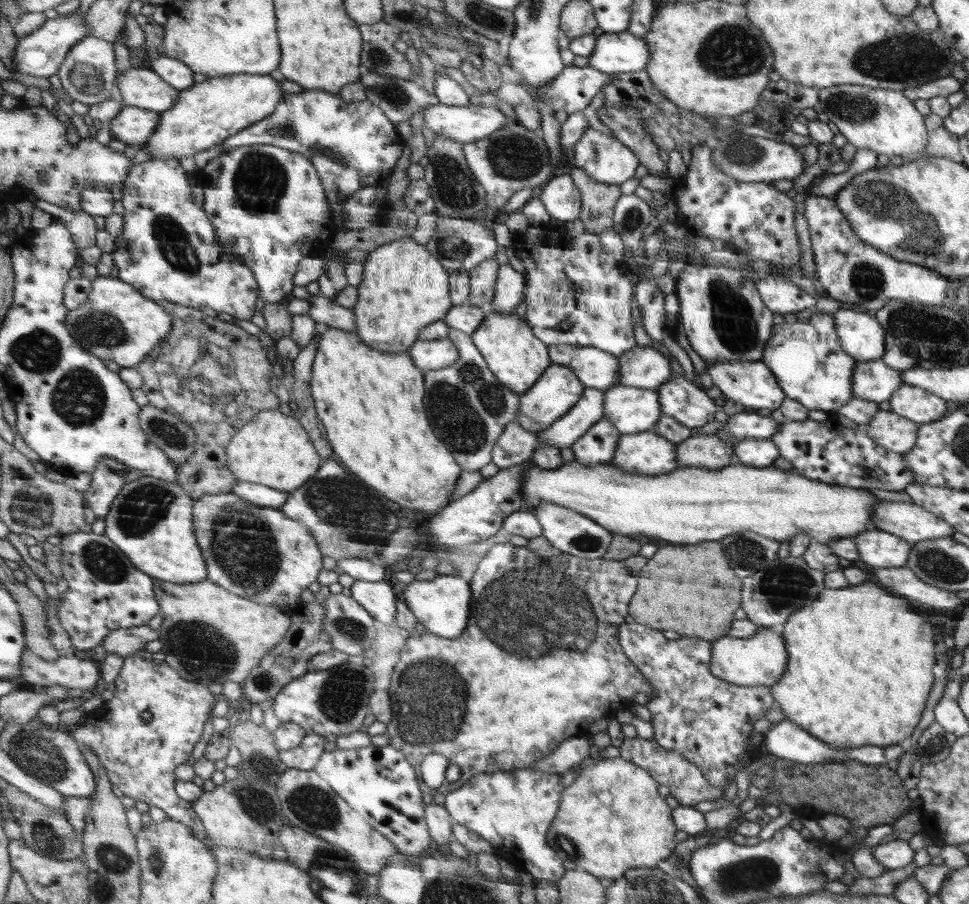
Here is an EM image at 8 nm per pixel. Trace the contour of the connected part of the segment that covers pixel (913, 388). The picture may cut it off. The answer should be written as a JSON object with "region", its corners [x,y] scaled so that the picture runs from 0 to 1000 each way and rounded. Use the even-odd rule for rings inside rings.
{"region":[[[932,425],[917,445],[921,455],[949,469],[971,465],[978,454],[976,441],[947,426]]]}

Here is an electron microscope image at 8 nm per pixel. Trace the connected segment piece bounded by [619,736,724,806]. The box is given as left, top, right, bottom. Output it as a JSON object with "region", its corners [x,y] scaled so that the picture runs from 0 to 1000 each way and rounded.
{"region":[[[660,814],[646,816],[642,821],[642,825],[639,825],[639,832],[643,841],[664,850],[677,865],[681,865],[683,869],[688,869],[691,874],[690,878],[696,881],[702,890],[717,892],[724,885],[741,885],[741,883],[747,881],[747,875],[735,869],[730,863],[729,856],[724,856],[722,850],[709,843],[700,834],[693,833],[692,830],[685,830],[675,815],[671,819],[660,816]]]}

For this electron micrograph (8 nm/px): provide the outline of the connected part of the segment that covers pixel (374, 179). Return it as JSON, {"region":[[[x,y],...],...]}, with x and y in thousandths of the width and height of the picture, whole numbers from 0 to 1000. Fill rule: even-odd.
{"region":[[[328,98],[295,104],[281,127],[233,155],[230,168],[270,160],[283,160],[318,174],[332,199],[341,226],[350,227],[372,208],[400,199],[417,166],[417,155],[411,150],[407,135],[391,116],[380,110],[357,114],[350,104]],[[335,164],[349,169],[354,179],[347,179],[328,168]]]}

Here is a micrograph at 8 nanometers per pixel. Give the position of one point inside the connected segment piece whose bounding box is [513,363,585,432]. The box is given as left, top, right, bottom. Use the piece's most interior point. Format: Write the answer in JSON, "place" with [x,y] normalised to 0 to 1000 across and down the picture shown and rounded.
{"place":[576,431]}

